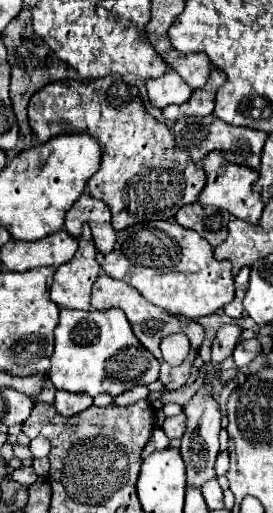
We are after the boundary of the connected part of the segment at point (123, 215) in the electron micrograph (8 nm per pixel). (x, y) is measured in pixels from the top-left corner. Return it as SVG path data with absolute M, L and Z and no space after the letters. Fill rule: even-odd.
M102 77L84 83L56 81L30 99L28 119L40 143L66 133L88 133L98 141L102 165L88 181L88 191L94 199L108 203L116 231L136 221L172 219L182 205L198 201L200 189L204 189L204 169L176 149L170 129L144 109L138 89L122 77Z

